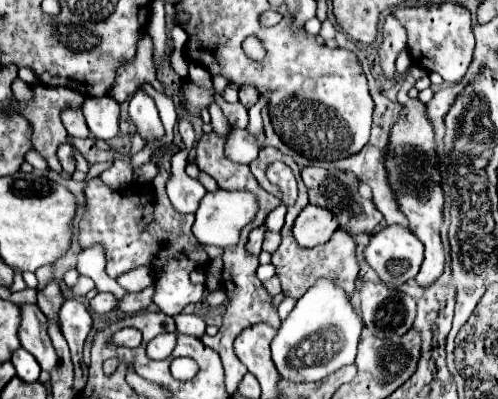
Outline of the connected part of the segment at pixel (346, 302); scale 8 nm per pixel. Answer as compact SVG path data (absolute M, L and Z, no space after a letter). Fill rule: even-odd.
M318 279L314 283L314 287L310 287L296 303L296 307L290 311L290 315L282 321L274 341L272 341L272 361L276 365L276 369L280 371L280 375L284 379L296 381L296 383L304 383L304 381L322 381L324 377L332 375L334 371L338 371L344 365L354 363L356 359L356 347L360 341L360 333L362 333L362 319L358 315L358 311L352 307L350 297L346 295L346 291L336 285L332 279ZM324 331L334 331L338 335L338 339L342 341L342 347L338 351L338 355L334 355L330 361L320 363L320 365L304 365L298 359L298 347L306 337L316 337L322 335Z

